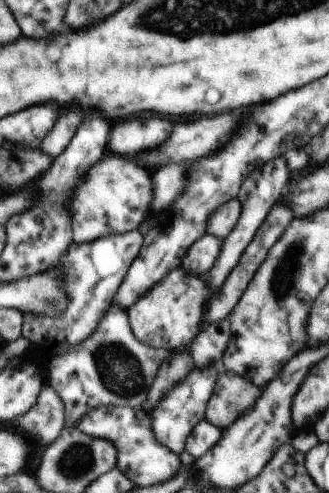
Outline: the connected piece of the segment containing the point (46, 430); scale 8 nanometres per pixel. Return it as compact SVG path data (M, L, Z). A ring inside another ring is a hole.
M43 383L35 405L18 418L17 427L28 433L37 442L38 459L34 461L37 469L40 457L50 443L53 443L64 428L64 405L58 393L47 383Z

